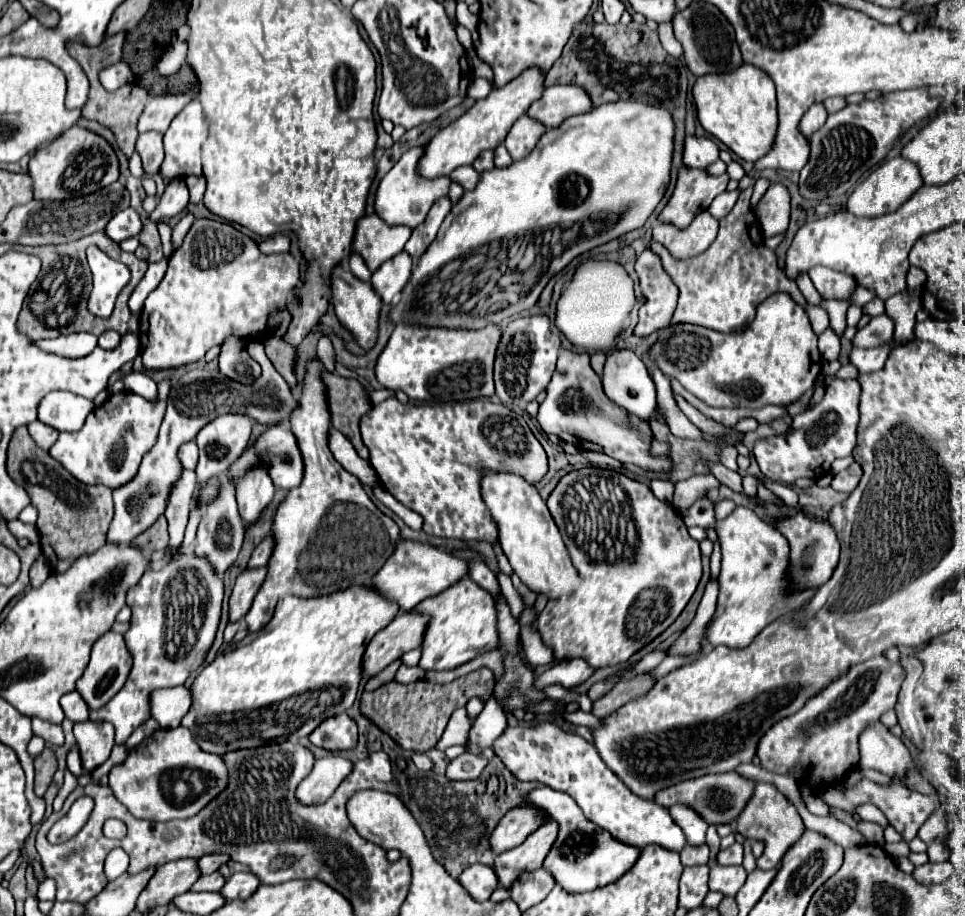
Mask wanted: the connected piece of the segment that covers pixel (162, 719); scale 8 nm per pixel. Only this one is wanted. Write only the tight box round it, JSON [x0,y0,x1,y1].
[150,687,190,729]

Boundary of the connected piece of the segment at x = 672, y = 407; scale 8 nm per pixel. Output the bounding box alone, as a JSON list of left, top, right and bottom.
[652,369,704,441]

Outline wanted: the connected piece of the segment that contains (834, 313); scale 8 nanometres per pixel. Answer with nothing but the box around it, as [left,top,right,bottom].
[820,299,850,337]

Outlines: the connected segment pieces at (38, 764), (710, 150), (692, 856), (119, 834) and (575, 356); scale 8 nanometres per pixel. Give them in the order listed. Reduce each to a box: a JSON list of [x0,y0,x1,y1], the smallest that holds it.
[[34,749,56,797],[682,135,718,169],[680,843,710,867],[104,819,126,839],[538,349,668,469]]

